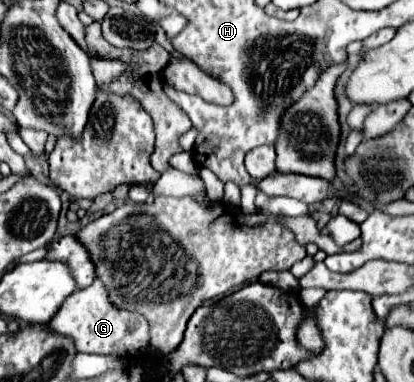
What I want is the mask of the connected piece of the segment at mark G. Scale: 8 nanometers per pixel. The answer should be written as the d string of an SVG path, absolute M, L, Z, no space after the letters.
M95 279L87 289L79 289L71 293L55 317L43 325L47 331L61 333L63 337L71 337L75 341L75 349L79 353L103 353L103 355L141 355L149 345L149 325L137 313L127 313L115 309L107 301L107 291L103 289L101 281Z

